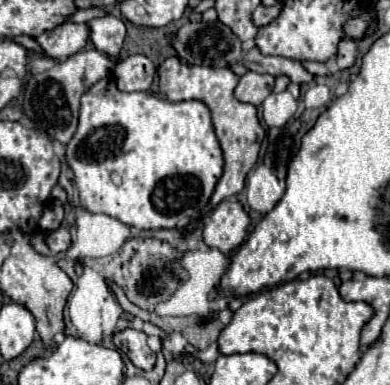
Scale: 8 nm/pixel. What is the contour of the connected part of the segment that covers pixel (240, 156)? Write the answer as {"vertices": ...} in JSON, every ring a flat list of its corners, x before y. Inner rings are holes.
{"vertices":[[176,56,166,58,158,66,158,78,160,78,160,92,172,102,180,100,200,100,204,102,212,112,212,124,216,128,218,142,224,152,224,172,214,188,214,194,208,202,208,206,220,204,224,198,230,198,238,194,244,188,246,174,258,160,260,142,264,140,266,132,258,120,258,112,252,104,238,102,234,98,234,88,238,84,238,76,230,68,188,68,186,64,180,64]]}

